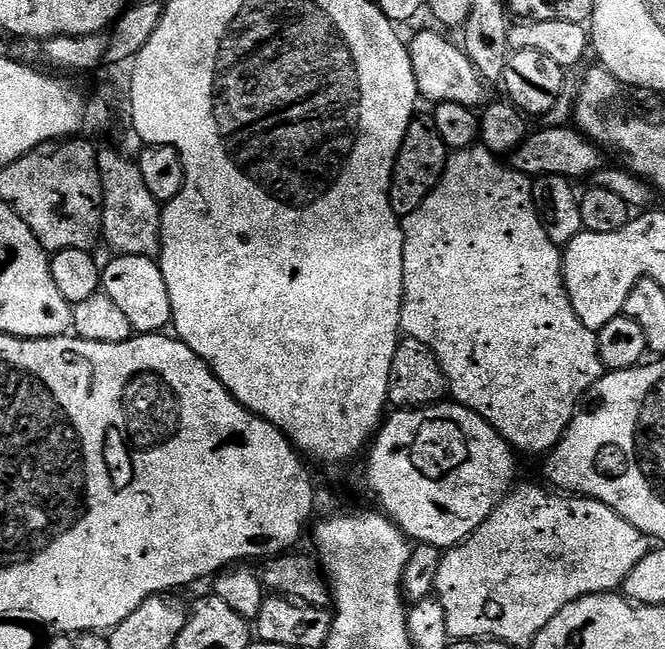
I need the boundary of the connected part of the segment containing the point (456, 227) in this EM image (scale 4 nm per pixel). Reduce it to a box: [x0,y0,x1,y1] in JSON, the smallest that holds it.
[400,146,606,454]

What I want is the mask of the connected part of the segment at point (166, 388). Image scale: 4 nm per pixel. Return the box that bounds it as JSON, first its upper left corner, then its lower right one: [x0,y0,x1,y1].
[120,368,184,456]

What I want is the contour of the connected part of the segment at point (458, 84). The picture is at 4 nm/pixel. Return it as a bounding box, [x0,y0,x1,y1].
[407,32,489,110]

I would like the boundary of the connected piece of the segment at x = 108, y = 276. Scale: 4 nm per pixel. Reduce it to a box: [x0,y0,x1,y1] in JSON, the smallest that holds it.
[102,255,172,334]

